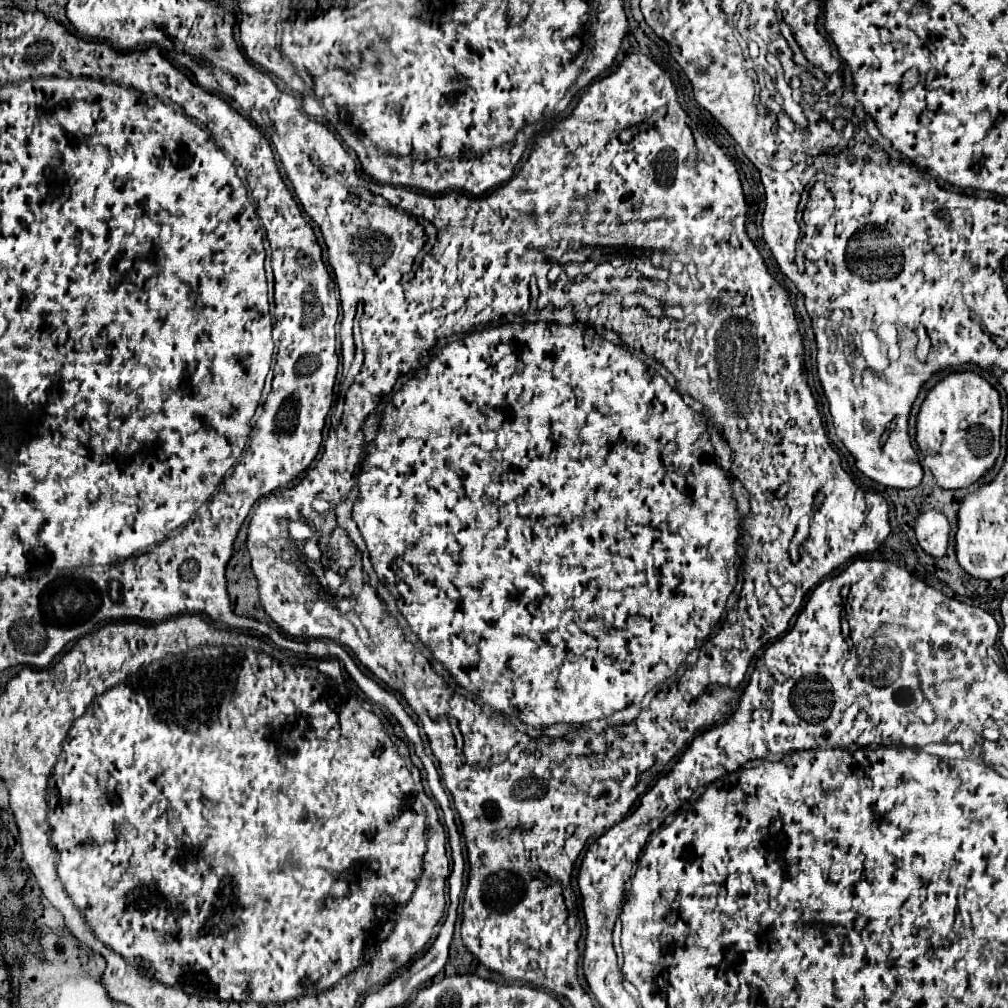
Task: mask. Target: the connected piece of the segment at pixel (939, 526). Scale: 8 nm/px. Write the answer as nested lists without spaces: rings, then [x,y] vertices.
[[[930,510],[921,513],[914,525],[916,539],[920,547],[930,553],[932,557],[942,557],[946,553],[948,535],[950,535],[950,523],[940,511]]]

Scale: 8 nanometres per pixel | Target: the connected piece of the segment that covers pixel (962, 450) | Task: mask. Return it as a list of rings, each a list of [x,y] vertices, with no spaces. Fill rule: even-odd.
[[[954,371],[928,391],[916,417],[916,445],[924,465],[942,489],[962,489],[978,481],[994,465],[1000,453],[1000,427],[998,391],[974,371]]]

